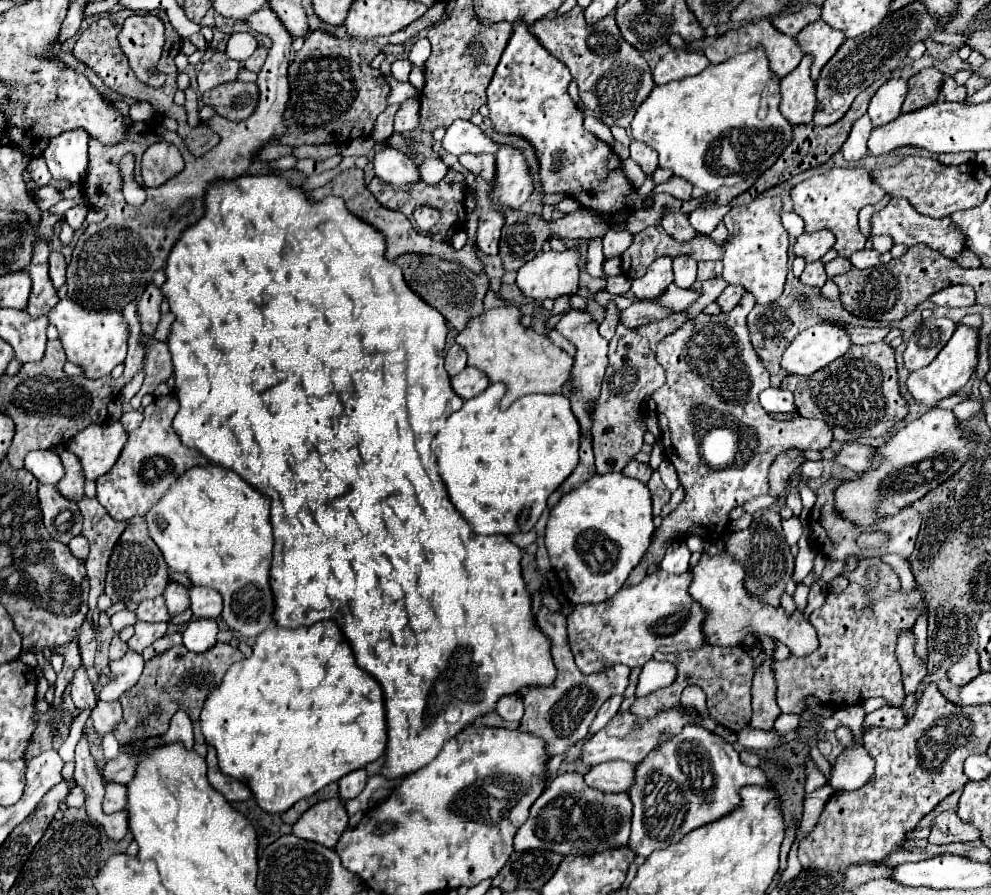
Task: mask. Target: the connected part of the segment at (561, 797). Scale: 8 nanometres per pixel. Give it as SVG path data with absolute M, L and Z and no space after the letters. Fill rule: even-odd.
M564 773L554 777L530 807L528 821L514 837L514 849L548 849L562 855L592 855L606 849L626 847L630 837L630 817L632 803L626 793L596 791L584 783L584 775ZM566 799L574 799L574 805L568 807Z

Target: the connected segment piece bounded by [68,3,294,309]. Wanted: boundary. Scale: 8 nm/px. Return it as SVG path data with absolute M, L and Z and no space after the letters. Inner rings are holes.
M268 3L264 9L256 11L254 15L248 15L248 19L242 19L242 21L254 33L264 33L272 39L268 59L262 71L258 73L258 81L256 81L258 91L260 91L256 111L244 121L219 120L219 115L207 120L206 123L222 139L216 147L212 147L202 157L194 157L186 149L180 135L174 133L174 145L182 149L186 167L182 173L170 179L170 187L156 187L156 189L144 187L148 197L144 205L140 207L130 207L122 195L122 179L118 171L120 159L126 153L136 155L136 181L138 181L140 179L138 163L142 159L142 153L150 147L150 143L160 141L162 139L160 135L154 137L152 133L134 133L134 129L130 129L132 121L128 119L128 125L126 125L128 131L120 145L106 147L98 143L96 139L90 139L90 163L88 163L88 175L82 189L84 189L86 201L96 209L104 209L108 215L102 223L88 225L82 237L78 239L78 245L74 247L74 255L68 265L68 297L76 301L78 305L90 307L90 309L124 309L130 301L136 301L144 293L146 285L152 283L154 273L166 265L166 259L176 239L180 239L180 235L188 227L198 223L198 219L204 215L204 195L206 195L208 185L244 175L254 159L254 153L262 145L266 145L272 137L280 137L286 131L282 115L284 115L288 95L290 95L286 73L288 73L288 63L290 63L288 57L290 57L294 39L288 33L288 29L280 23L278 15L268 7ZM188 199L194 201L194 213L180 221L174 221L176 209Z

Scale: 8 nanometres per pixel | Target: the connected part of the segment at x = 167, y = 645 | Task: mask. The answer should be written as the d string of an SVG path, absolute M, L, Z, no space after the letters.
M176 631L176 633L168 633L168 635L164 635L164 637L160 637L156 643L152 643L144 653L142 653L142 657L148 661L148 659L152 659L156 653L160 655L160 653L164 653L164 651L168 651L168 649L172 649L172 645L180 645L182 643L182 635Z

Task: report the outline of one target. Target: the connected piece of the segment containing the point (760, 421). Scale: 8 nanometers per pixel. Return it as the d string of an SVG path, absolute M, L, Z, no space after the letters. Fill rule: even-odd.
M746 291L730 313L700 313L696 319L686 321L678 331L658 343L656 359L666 369L666 385L658 389L652 399L656 401L664 455L668 455L670 463L676 467L686 497L656 529L656 541L650 545L646 559L630 573L626 585L640 583L640 579L644 579L646 575L646 567L660 563L666 551L666 539L688 537L690 533L702 539L718 539L728 527L730 509L742 505L750 497L768 493L766 475L776 455L786 449L804 449L800 447L802 443L810 443L812 451L820 451L832 443L832 431L824 421L806 419L802 415L796 415L792 421L778 421L772 419L758 403L760 391L770 385L770 375L748 339L746 315L754 307L754 303L754 295ZM748 399L754 399L754 403L750 403ZM716 427L752 431L738 433L742 469L738 469L736 465L726 469L712 469L700 457L702 433Z

